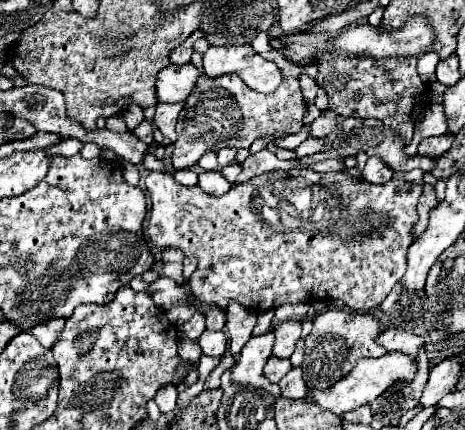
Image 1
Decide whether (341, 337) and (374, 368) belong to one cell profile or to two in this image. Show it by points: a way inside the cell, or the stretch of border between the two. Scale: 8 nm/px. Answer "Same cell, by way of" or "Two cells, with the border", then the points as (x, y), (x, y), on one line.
Two cells, with the border (308, 388), (328, 389), (331, 385), (334, 385), (334, 382), (346, 377), (357, 364), (357, 361), (360, 361), (362, 358), (377, 358), (388, 352)

